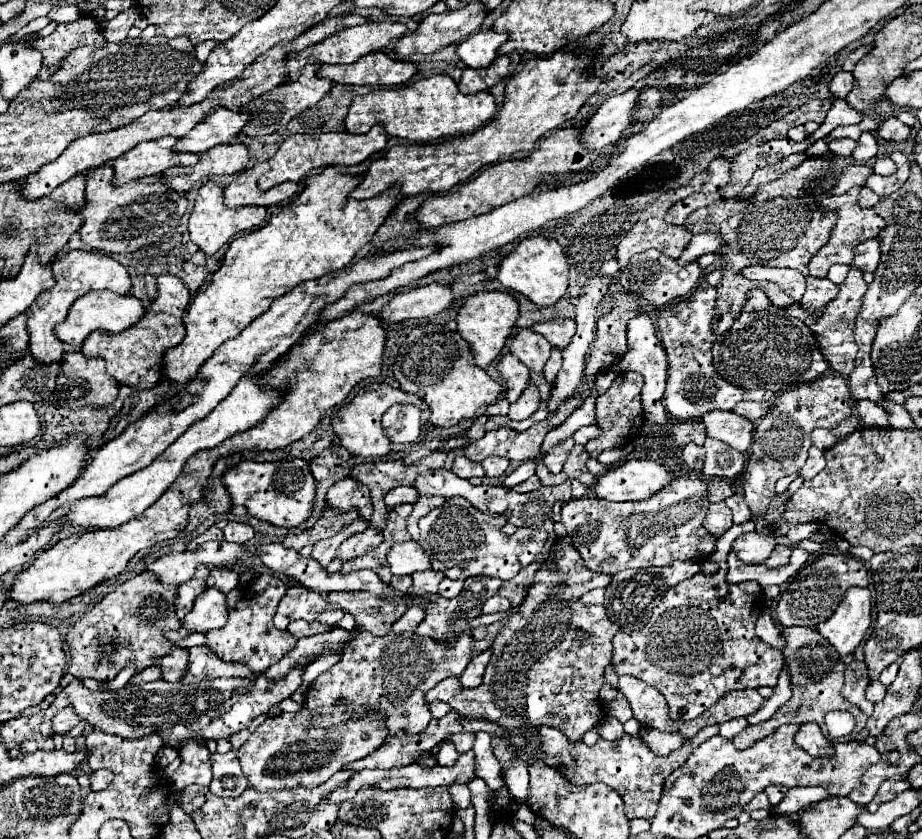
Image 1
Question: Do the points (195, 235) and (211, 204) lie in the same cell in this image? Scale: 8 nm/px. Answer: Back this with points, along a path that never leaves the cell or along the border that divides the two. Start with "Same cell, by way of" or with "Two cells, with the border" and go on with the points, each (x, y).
Same cell, by way of (207, 221)

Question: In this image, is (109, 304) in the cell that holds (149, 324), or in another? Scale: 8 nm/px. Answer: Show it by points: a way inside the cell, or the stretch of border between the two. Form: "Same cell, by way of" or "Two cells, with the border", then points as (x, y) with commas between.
Two cells, with the border (80, 349), (90, 333), (94, 331), (105, 331), (108, 333), (125, 331), (132, 325), (140, 322), (140, 319), (145, 315), (146, 309)

